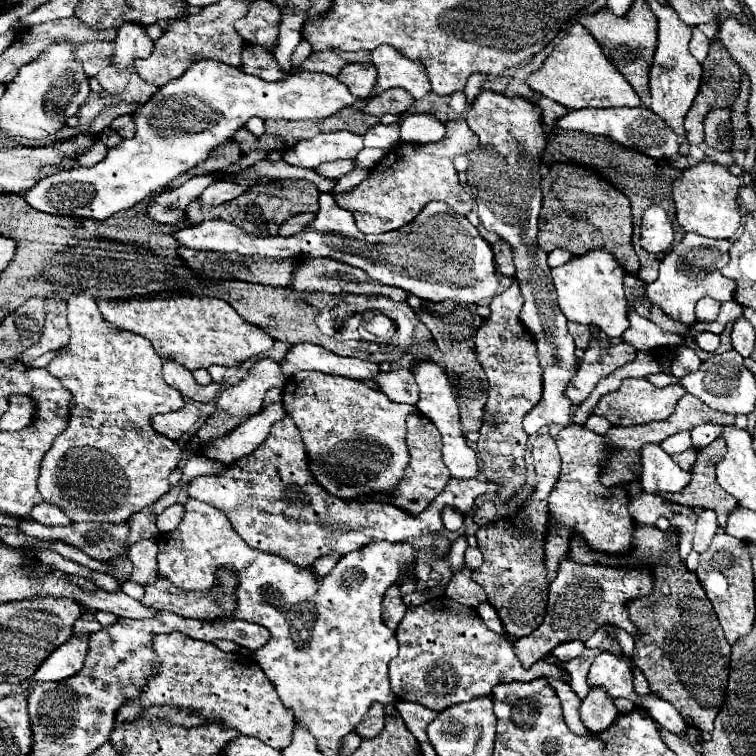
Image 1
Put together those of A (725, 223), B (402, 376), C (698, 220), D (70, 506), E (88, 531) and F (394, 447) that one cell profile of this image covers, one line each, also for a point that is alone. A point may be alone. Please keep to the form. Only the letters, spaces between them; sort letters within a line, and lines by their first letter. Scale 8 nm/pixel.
A C
B
D
E
F

